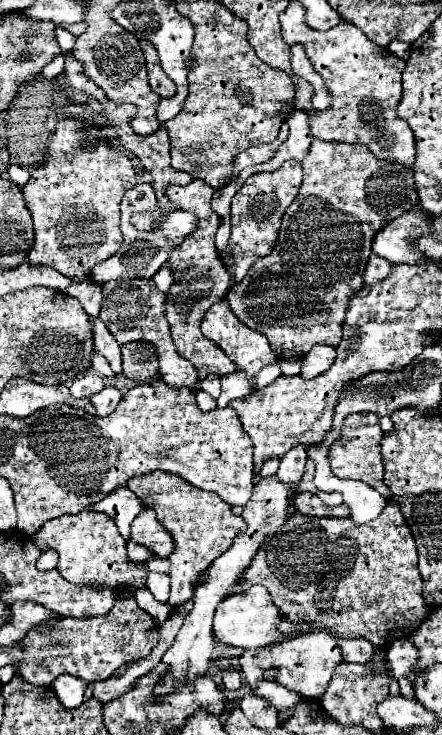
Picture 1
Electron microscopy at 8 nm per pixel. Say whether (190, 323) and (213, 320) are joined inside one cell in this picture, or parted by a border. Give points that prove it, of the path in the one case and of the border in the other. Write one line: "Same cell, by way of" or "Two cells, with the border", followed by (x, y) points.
Two cells, with the border (226, 298), (214, 303), (206, 311), (200, 329), (204, 337), (220, 346), (220, 349), (233, 361), (233, 364), (237, 365), (237, 370)

